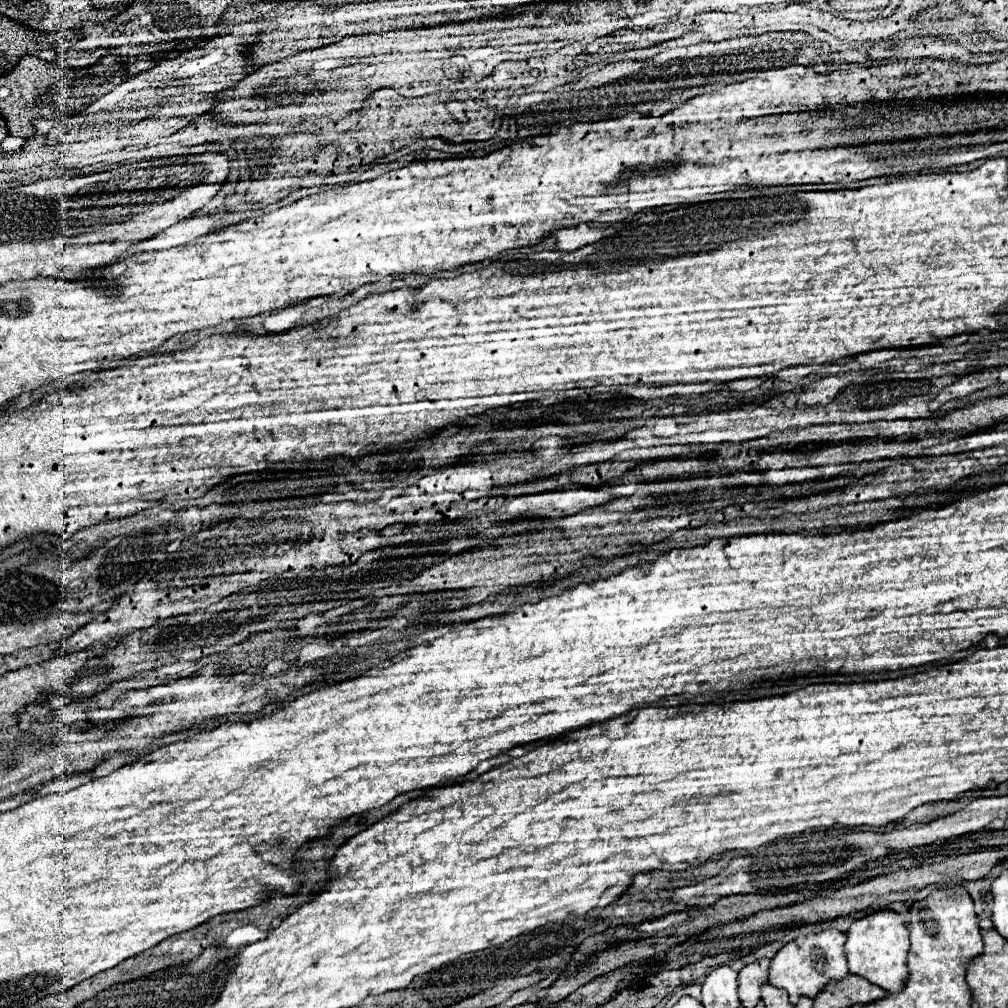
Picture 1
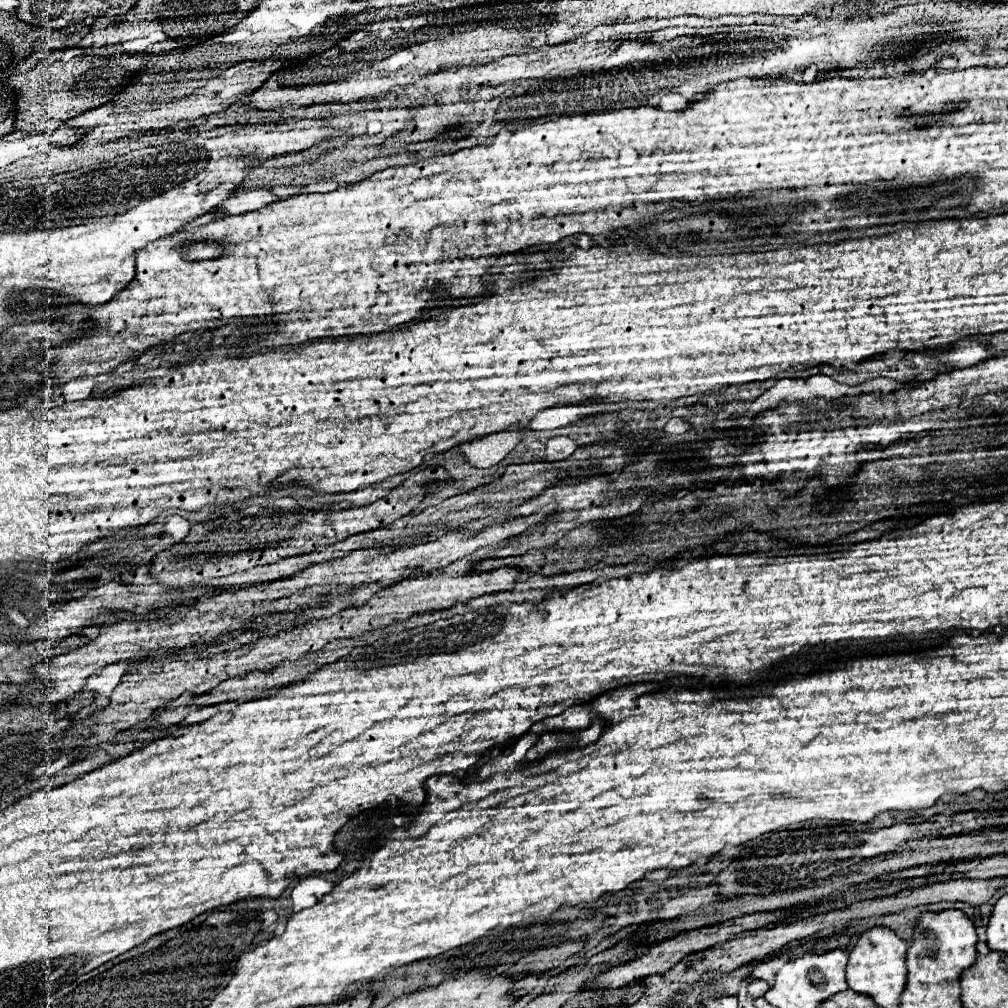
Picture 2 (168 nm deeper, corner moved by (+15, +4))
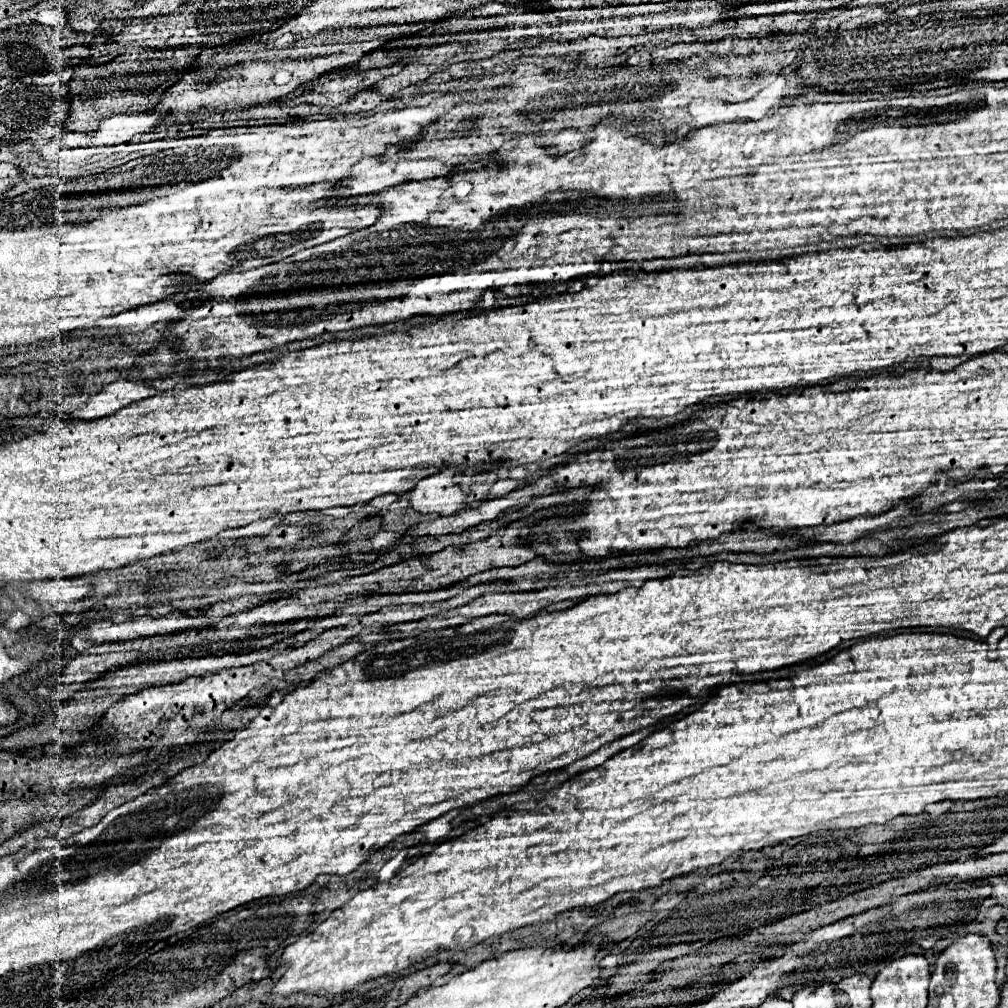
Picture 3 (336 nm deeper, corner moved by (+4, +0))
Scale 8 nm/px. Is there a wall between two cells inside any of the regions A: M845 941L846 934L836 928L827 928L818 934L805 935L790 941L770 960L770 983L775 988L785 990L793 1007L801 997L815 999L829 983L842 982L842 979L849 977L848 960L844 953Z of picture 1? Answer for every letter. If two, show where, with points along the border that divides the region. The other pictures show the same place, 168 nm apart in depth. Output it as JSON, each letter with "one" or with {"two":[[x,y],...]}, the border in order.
{"A":"one"}

